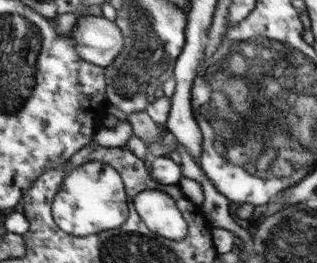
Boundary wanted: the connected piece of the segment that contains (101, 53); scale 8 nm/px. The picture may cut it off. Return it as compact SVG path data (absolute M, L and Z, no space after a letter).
M104 16L81 17L71 36L76 39L83 59L105 69L118 62L127 45L121 26Z

